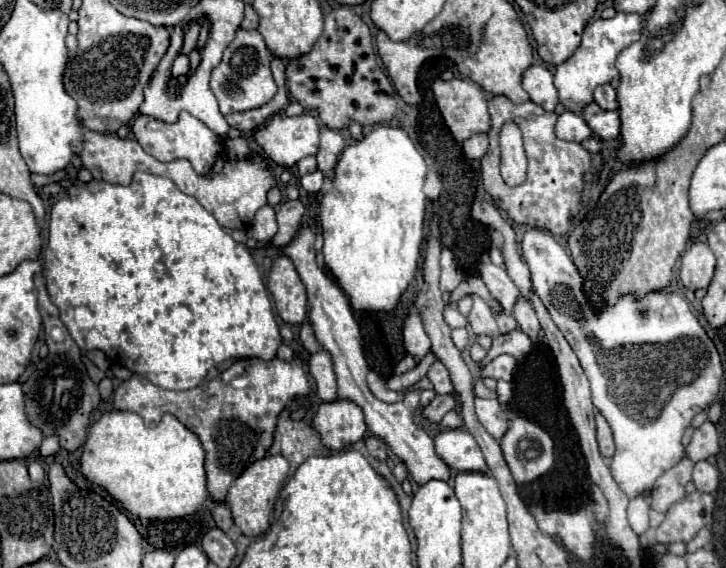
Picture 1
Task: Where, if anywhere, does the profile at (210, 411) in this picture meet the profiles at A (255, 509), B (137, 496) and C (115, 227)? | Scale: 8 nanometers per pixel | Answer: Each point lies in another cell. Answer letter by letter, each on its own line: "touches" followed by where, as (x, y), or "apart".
A: touches (242, 471)
B: touches (183, 425)
C: touches (163, 387)

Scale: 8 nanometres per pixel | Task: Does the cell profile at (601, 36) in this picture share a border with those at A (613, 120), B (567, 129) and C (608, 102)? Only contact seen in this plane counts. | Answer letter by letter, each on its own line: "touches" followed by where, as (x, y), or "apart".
A: touches (585, 105)
B: touches (573, 111)
C: touches (596, 87)

